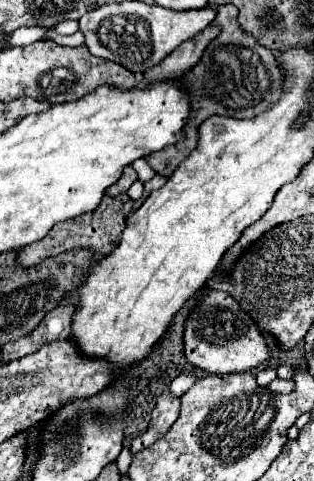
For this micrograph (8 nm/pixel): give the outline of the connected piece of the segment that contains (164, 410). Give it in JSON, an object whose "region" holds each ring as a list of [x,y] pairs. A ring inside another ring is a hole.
{"region":[[[165,391],[153,409],[147,431],[141,437],[131,441],[131,453],[139,453],[141,449],[145,449],[145,447],[153,445],[157,439],[161,439],[177,417],[179,417],[179,399],[171,397],[169,391]]]}

